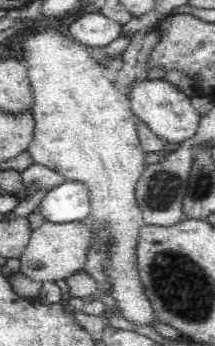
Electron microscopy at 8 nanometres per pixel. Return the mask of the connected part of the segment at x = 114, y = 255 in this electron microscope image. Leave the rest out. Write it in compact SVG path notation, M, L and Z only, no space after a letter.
M45 31L29 36L22 46L23 57L28 65L31 103L35 117L35 130L27 151L33 163L41 163L61 173L65 180L78 182L86 188L90 204L86 220L92 234L91 248L96 250L94 254L101 257L99 269L105 278L104 292L114 298L115 309L124 321L138 327L153 328L154 323L160 323L160 320L156 317L152 302L148 300L144 281L138 270L140 230L147 223L135 198L145 154L135 128L135 113L130 110L128 98L119 90L106 69L100 67L93 51L85 45L56 31Z

